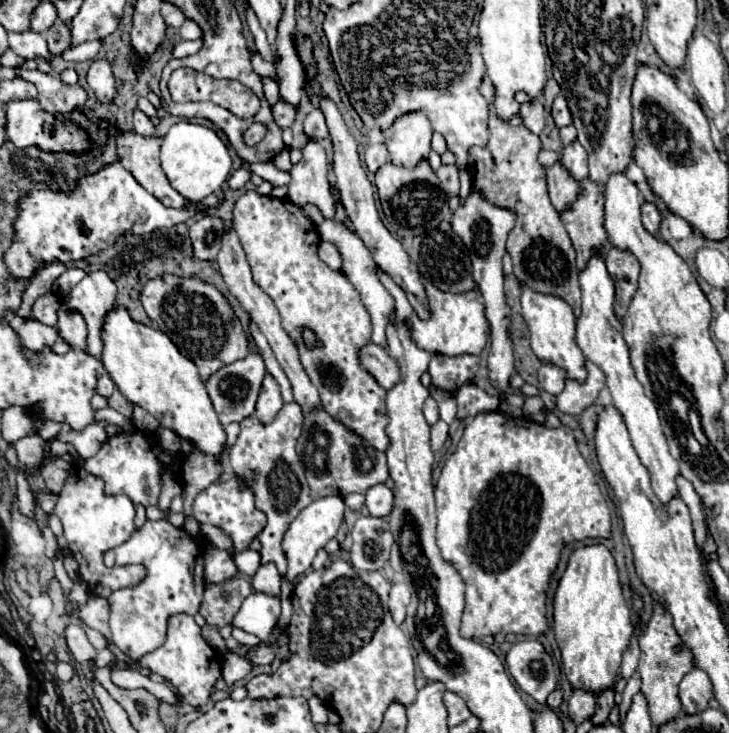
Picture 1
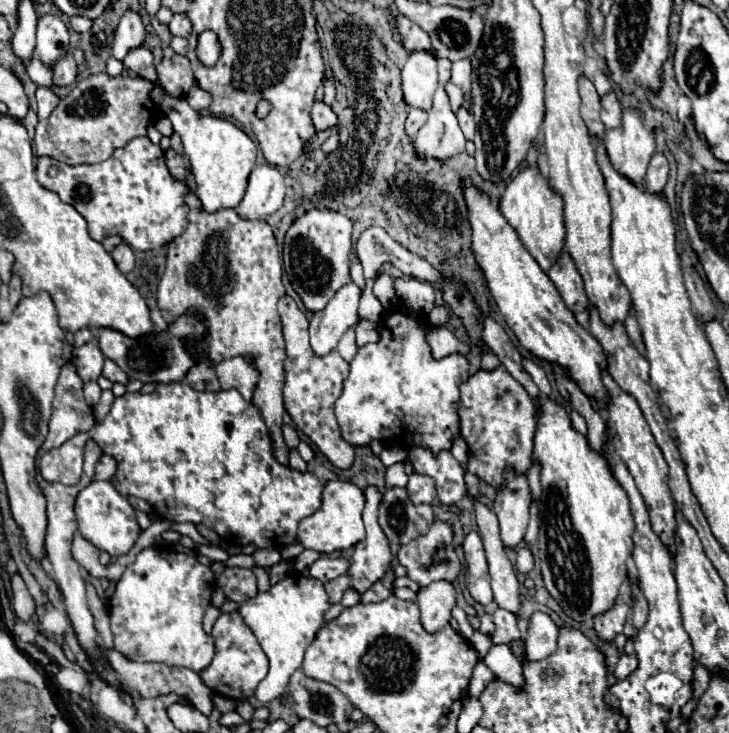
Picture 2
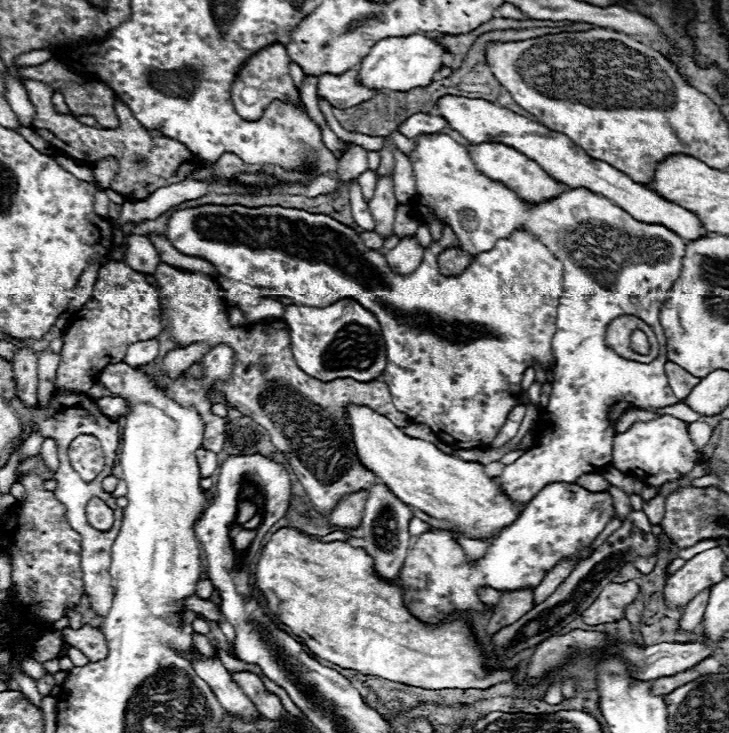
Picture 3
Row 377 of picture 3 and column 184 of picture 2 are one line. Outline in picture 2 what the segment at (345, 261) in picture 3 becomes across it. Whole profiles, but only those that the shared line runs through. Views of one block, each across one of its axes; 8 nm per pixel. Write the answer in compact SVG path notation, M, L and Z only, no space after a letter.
M172 382L172 384L158 384L156 390L152 394L140 394L140 392L126 392L124 396L116 398L114 404L112 404L112 410L108 412L108 416L98 422L90 432L88 436L102 448L104 454L110 454L118 460L118 468L120 472L116 472L116 488L122 496L138 496L142 500L146 500L150 506L154 506L154 510L158 512L160 518L166 518L166 520L172 520L172 522L192 522L192 524L200 524L206 520L206 526L210 530L214 530L218 536L222 538L236 538L240 546L246 546L246 544L256 544L258 548L282 548L286 544L292 544L296 542L296 528L298 528L298 522L302 518L308 518L312 516L312 512L316 512L322 504L322 492L323 485L314 476L314 474L300 474L292 468L284 468L282 464L276 464L276 458L274 458L274 452L272 452L272 440L268 436L268 428L266 428L266 422L260 414L260 410L246 402L240 392L236 390L220 390L220 392L198 392L194 390L190 384L186 382Z

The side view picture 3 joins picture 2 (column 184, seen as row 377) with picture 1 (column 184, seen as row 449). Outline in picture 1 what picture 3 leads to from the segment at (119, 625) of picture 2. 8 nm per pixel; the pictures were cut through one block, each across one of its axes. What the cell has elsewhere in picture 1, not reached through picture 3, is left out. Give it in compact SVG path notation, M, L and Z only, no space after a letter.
M148 520L136 530L130 540L104 554L108 566L142 564L146 578L136 586L116 590L108 596L110 602L110 630L114 644L130 658L138 660L144 654L160 648L166 640L168 618L174 614L198 614L204 592L202 578L202 544L194 542L184 530L174 528L168 520Z

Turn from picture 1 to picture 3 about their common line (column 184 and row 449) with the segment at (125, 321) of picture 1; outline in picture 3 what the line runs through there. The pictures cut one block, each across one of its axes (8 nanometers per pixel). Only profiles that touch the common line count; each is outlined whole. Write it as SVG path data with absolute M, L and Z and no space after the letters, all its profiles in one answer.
M348 406L346 412L350 414L352 436L354 436L354 444L356 444L360 462L364 466L368 466L368 470L372 470L382 482L388 482L390 490L402 502L408 502L408 506L414 506L414 508L426 512L432 518L448 522L450 530L458 530L458 532L462 532L468 538L482 538L482 540L494 538L502 528L512 524L520 516L520 512L524 510L526 504L512 502L504 494L504 490L498 484L498 480L486 476L484 466L480 462L468 462L468 460L456 458L452 454L446 454L446 452L438 450L432 442L426 442L426 440L420 440L420 438L410 438L410 436L406 436L402 432L402 428L394 426L388 418L380 416L372 408Z

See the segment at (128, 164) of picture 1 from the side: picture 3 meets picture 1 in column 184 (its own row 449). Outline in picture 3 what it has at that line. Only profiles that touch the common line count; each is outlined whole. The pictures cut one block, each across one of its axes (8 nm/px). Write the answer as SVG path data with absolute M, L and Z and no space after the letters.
M196 450L196 458L198 458L198 468L200 468L200 476L208 478L214 474L214 470L218 468L218 458L216 454L212 454L210 450Z

